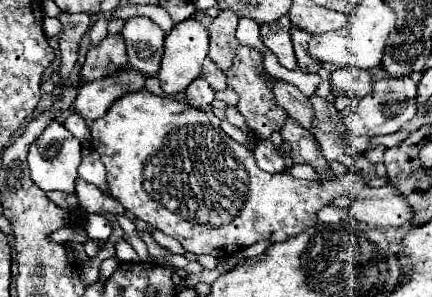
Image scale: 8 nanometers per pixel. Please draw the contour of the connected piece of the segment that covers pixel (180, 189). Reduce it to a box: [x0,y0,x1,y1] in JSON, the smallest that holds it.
[89,90,413,258]

